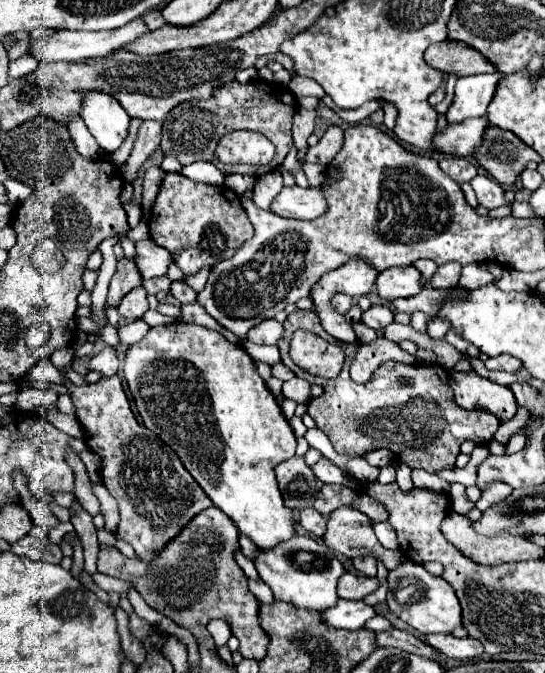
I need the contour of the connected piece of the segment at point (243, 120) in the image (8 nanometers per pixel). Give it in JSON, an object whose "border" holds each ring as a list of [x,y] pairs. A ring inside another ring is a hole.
{"border":[[[253,83],[247,85],[223,85],[215,91],[215,95],[207,101],[187,101],[181,103],[179,107],[175,107],[165,123],[163,123],[163,141],[161,141],[161,149],[165,153],[171,153],[177,157],[177,161],[181,165],[189,165],[195,161],[209,161],[215,163],[216,167],[224,173],[224,164],[221,163],[214,154],[215,145],[219,143],[219,139],[227,133],[227,131],[235,131],[235,129],[247,129],[247,131],[257,131],[261,135],[265,135],[277,149],[271,167],[259,167],[253,169],[251,175],[263,175],[275,167],[279,167],[283,163],[283,159],[287,157],[289,149],[293,147],[293,137],[291,137],[291,123],[293,123],[293,115],[297,111],[297,101],[295,97],[279,85],[273,83],[261,83],[253,89]],[[233,87],[233,95],[227,95],[225,99],[225,89]],[[223,93],[223,97],[221,97]]]}

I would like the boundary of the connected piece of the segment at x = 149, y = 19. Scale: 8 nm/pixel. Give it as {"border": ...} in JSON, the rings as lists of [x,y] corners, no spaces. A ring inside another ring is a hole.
{"border":[[[153,9],[153,11],[149,11],[147,15],[143,15],[143,19],[145,19],[145,23],[147,23],[147,27],[149,29],[159,29],[159,27],[163,27],[167,21],[163,19],[163,15],[161,15],[161,11],[159,9]]]}

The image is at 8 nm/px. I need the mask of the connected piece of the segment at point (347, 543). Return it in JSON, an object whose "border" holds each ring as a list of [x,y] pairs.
{"border":[[[335,509],[329,515],[327,531],[323,535],[325,545],[331,551],[341,553],[349,559],[355,559],[359,555],[373,555],[383,559],[389,571],[397,569],[403,563],[403,557],[399,555],[399,551],[383,549],[383,545],[371,529],[371,521],[367,523],[367,519],[369,517],[357,509]]]}

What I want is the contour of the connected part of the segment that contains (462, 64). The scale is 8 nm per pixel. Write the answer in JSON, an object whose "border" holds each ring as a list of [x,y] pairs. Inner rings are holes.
{"border":[[[451,39],[433,43],[425,51],[425,61],[431,67],[435,67],[443,73],[453,73],[457,77],[495,71],[495,67],[479,51],[467,47],[465,43],[457,43]]]}

